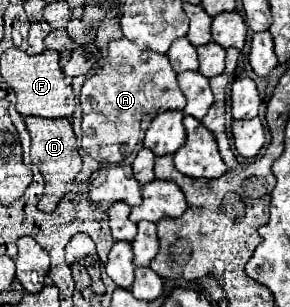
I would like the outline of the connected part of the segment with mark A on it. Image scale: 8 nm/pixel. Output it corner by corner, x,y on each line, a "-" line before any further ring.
126,37
108,43
106,65
98,67
96,73
84,81
80,91
80,105
82,105
82,149
96,159
98,163
120,163
124,161
136,147
140,137
140,119
142,115
162,113
168,109
184,109
184,93
176,81
176,73
164,53
156,51
140,51
132,41

